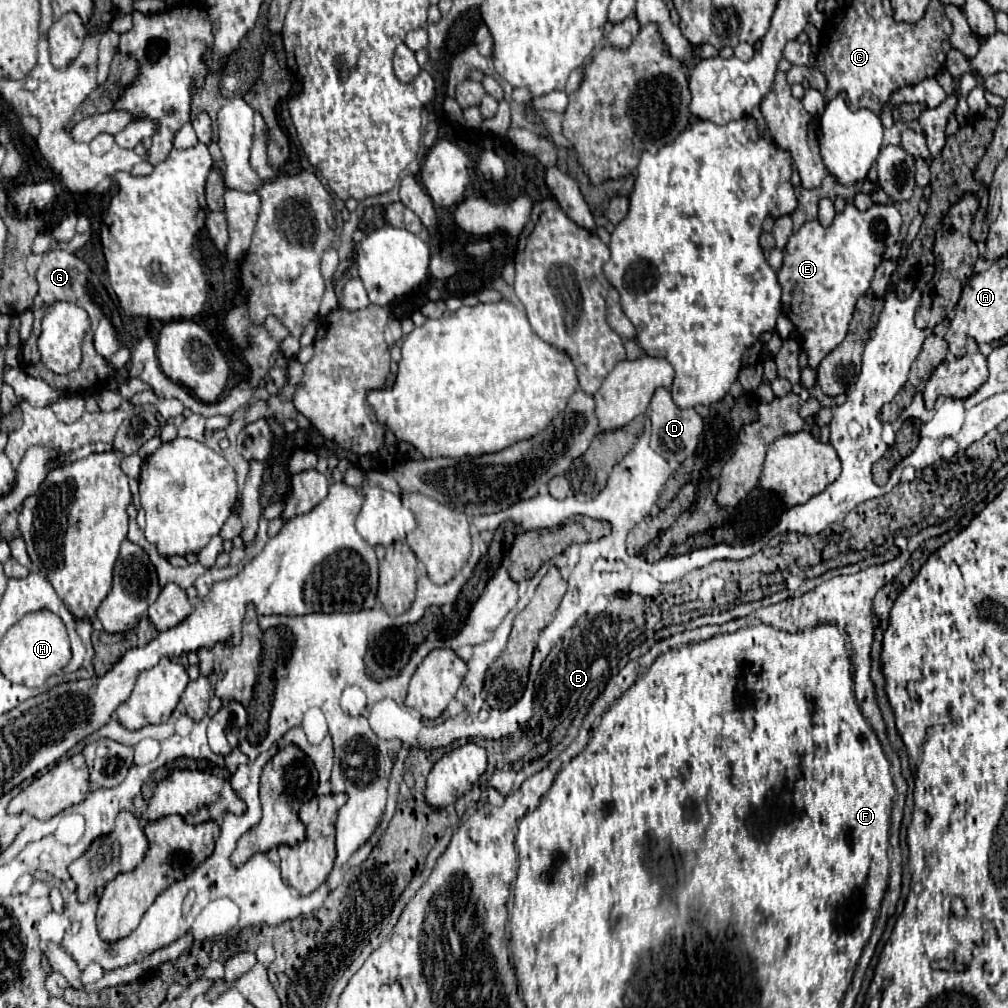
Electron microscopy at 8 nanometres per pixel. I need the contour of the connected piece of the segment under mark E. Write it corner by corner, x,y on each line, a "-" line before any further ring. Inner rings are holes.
849,204
835,216
831,226
823,228
819,220
805,222
801,230
789,238
783,250
783,268
777,274
783,288
781,304
785,316
797,326
801,348
809,356
809,368
817,368
845,338
857,296
869,292
873,272
885,248
897,242
899,228
901,214
895,204
873,204
865,212

